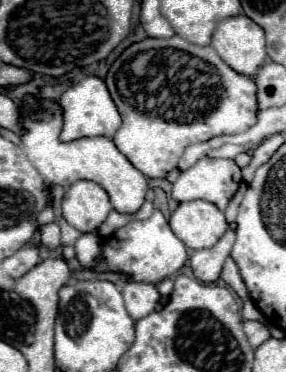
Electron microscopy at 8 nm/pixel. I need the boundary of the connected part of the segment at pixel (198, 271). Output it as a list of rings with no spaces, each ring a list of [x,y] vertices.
[[[227,230],[225,236],[213,248],[195,250],[189,260],[195,278],[199,278],[201,282],[215,282],[221,274],[225,258],[233,248],[233,242],[235,242],[235,232]]]

